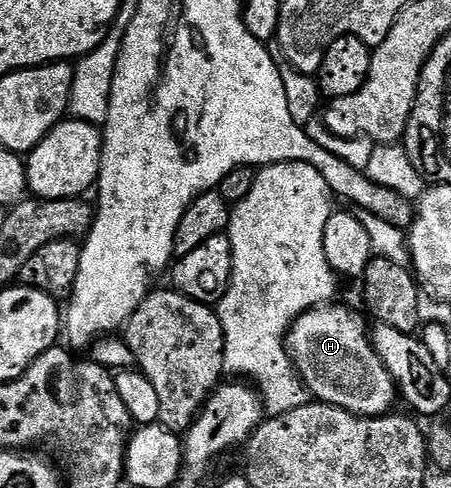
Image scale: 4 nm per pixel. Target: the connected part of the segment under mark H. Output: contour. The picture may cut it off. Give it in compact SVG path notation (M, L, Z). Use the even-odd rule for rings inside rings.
M326 304L309 310L289 327L289 358L318 402L338 406L359 418L380 418L394 409L397 386L383 360L375 352L366 319L338 304Z

